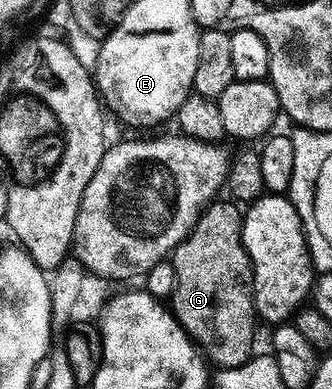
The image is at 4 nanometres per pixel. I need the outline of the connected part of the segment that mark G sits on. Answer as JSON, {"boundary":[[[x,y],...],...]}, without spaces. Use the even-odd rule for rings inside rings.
{"boundary":[[[214,201],[171,256],[175,289],[171,310],[179,325],[214,368],[238,367],[254,354],[253,263],[243,245],[243,211],[236,202]]]}

